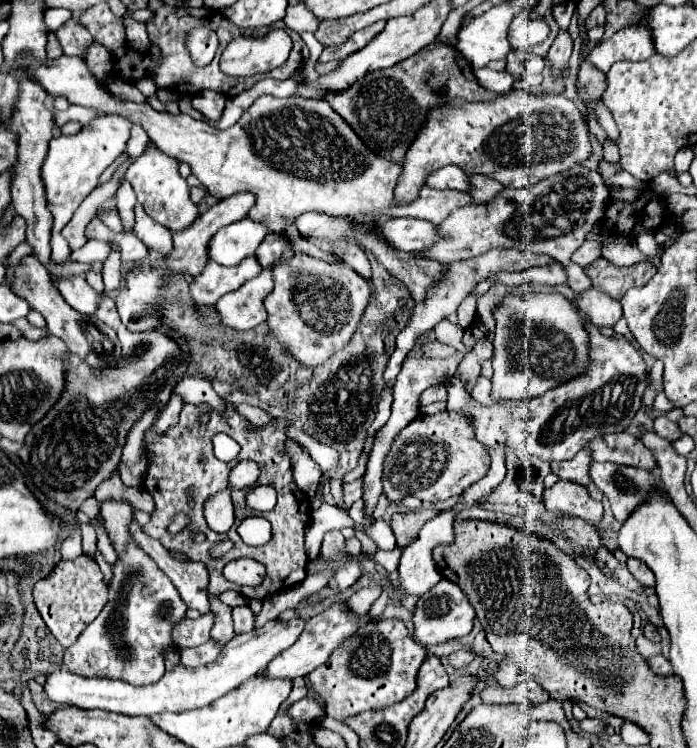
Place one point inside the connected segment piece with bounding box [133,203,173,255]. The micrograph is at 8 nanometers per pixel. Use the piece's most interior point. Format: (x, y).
(155, 236)

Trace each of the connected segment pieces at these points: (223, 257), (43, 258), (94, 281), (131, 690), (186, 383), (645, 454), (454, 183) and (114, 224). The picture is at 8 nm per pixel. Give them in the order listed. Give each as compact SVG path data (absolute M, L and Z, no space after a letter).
M241 219L225 229L219 229L209 241L209 261L219 265L237 265L245 257L253 255L263 237L267 235L265 225L251 219Z
M25 77L19 79L21 83L21 97L17 97L17 113L13 113L13 121L9 121L9 125L5 125L7 131L15 133L15 141L17 141L17 161L11 167L13 173L13 181L11 181L11 203L17 215L21 215L27 221L27 243L33 245L35 249L35 257L53 273L61 273L61 275L69 275L69 273L87 273L89 265L83 263L63 263L63 265L55 265L49 261L51 257L51 225L53 225L53 217L47 209L47 201L45 201L45 185L41 181L41 165L45 161L47 155L47 143L53 137L53 113L45 107L45 99L49 97L45 93L45 89L41 89L41 85L37 85L37 81L25 81Z
M91 263L91 271L87 273L87 283L95 289L95 291L103 291L103 279L101 279L101 271L103 271L103 263Z
M291 619L287 623L265 623L263 629L253 629L249 633L233 637L217 661L197 667L197 669L185 669L181 663L173 671L165 671L165 675L159 679L159 683L151 685L131 685L121 679L107 679L107 677L81 677L75 673L69 673L67 669L59 669L49 675L45 681L45 695L49 701L55 703L67 703L67 705L77 705L81 709L105 709L121 715L155 715L163 711L171 713L181 713L187 709L199 709L205 707L207 703L223 697L227 691L237 689L241 681L257 675L261 669L267 667L267 663L277 657L281 651L291 647L301 631L303 631L305 619Z
M187 375L177 387L175 393L181 393L185 403L209 403L213 409L223 409L221 397L213 391L211 381L203 375Z
M611 433L605 437L593 439L589 445L593 449L593 459L595 461L609 461L609 463L621 463L629 467L639 467L645 471L655 471L657 461L649 449L635 439L631 433Z
M449 165L449 171L433 171L429 175L429 179L425 179L427 187L435 187L435 189L455 189L455 191L469 191L469 179L463 173L463 169Z
M109 211L109 213L103 213L99 219L103 221L103 225L107 225L107 227L109 227L111 231L115 231L115 233L119 233L119 231L123 229L123 225L121 225L121 219L119 219L117 211Z

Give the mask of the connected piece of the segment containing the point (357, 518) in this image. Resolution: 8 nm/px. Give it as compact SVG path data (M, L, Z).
M357 499L357 501L351 505L351 509L349 509L349 517L351 517L355 523L359 523L359 525L369 527L369 523L367 523L367 519L365 519L365 515L363 515L361 509L363 509L363 501Z

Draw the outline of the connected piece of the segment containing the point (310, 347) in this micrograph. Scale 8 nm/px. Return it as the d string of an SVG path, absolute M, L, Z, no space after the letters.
M297 253L293 259L283 261L281 265L273 267L273 277L275 277L275 289L265 299L265 309L269 313L267 323L271 327L271 333L283 345L289 347L289 353L297 361L301 361L307 367L317 367L329 355L333 355L335 351L343 349L349 343L349 339L351 339L355 327L359 325L359 319L369 303L369 293L371 293L369 283L361 275L357 275L349 265L335 267L321 259L313 259L309 255Z

